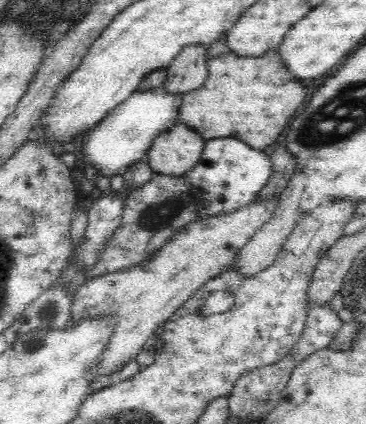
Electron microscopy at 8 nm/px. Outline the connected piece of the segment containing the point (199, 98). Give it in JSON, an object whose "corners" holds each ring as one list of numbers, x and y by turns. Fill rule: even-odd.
{"corners":[[277,50,267,51,263,56,240,57,229,52,212,57,206,63,206,82,182,95,178,121,206,142,216,137,236,137,258,150,272,145,308,95,298,79,290,79,282,71,278,59]]}

